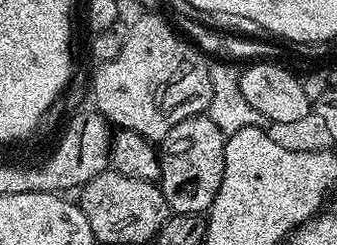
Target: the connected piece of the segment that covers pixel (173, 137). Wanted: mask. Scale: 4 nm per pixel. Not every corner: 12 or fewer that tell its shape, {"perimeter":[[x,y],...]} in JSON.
{"perimeter":[[209,115],[160,142],[171,213],[202,215],[224,179],[227,134]]}

